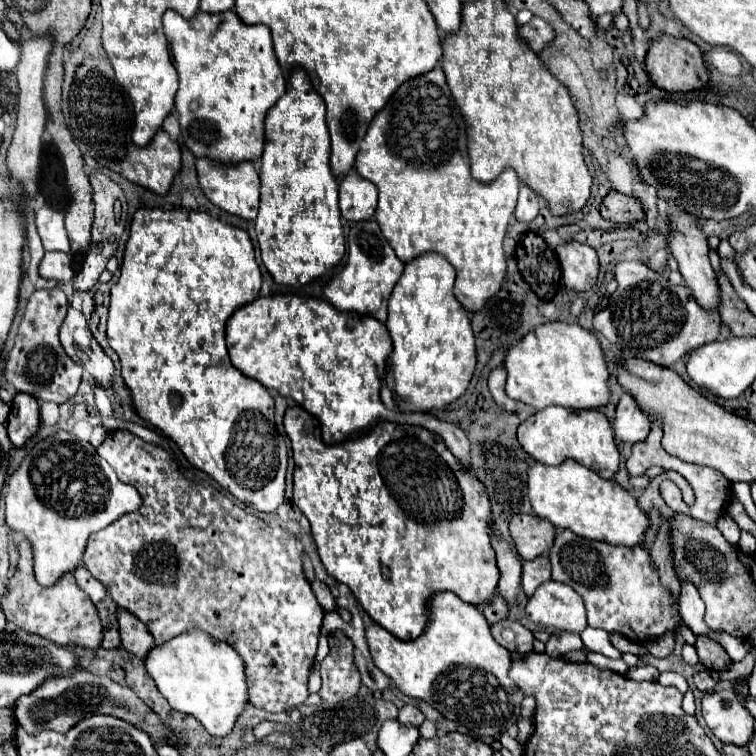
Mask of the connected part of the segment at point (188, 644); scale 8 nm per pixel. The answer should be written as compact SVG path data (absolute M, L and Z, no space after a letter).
M193 628L189 632L183 632L181 636L167 640L163 646L153 646L153 650L147 652L143 662L145 662L145 672L155 680L157 688L167 698L173 710L195 716L213 736L227 736L231 732L237 716L243 712L243 706L247 704L247 684L245 684L243 660L233 648L229 648L229 644L209 636L207 632Z

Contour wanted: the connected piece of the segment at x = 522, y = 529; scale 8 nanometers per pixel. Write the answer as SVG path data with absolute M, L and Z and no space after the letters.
M517 514L509 522L509 532L523 560L533 560L553 546L555 526L535 514Z

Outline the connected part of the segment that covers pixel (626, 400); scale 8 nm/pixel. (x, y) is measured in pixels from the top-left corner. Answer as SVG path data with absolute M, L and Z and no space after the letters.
M625 394L619 404L617 404L617 416L613 422L613 432L615 432L615 442L617 444L635 444L647 438L651 430L651 418L637 408L637 402Z

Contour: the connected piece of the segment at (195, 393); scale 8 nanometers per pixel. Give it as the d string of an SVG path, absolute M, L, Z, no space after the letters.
M139 208L131 222L129 240L123 254L121 264L121 276L117 284L111 288L111 306L109 306L109 318L107 318L107 338L109 346L115 350L115 354L121 360L121 374L131 390L133 404L139 412L139 416L149 422L151 426L159 428L167 438L171 438L179 450L185 454L185 458L205 474L209 474L219 486L223 486L227 492L231 492L239 502L251 506L259 512L275 512L279 504L285 500L285 472L287 472L287 446L279 440L275 418L273 418L273 398L269 396L267 388L239 372L227 354L225 346L225 322L233 314L235 308L255 300L261 290L261 272L255 262L255 250L249 240L249 234L235 226L225 226L221 220L213 218L211 214L203 210L189 210L189 208L173 208L173 210L161 210L161 208Z

